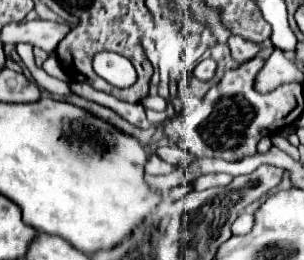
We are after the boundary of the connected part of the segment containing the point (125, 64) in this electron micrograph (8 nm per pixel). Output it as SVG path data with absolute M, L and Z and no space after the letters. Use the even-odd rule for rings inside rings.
M108 51L97 53L93 58L92 66L97 75L116 87L118 83L136 81L136 69L132 67L132 63L117 53Z

